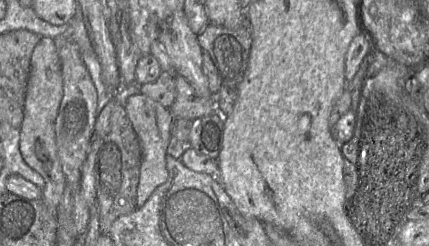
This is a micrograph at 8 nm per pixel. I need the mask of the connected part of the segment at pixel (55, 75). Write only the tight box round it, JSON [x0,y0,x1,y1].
[20,37,66,209]

